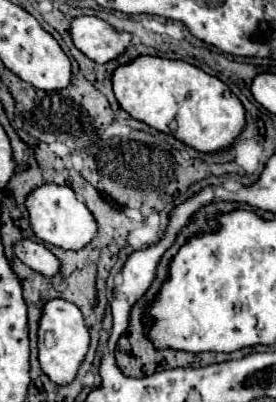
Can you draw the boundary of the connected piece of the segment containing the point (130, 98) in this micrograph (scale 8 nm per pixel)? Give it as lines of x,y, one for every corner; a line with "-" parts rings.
140,55
114,69
112,85
120,107
128,115
162,133
174,135
202,153
228,147
244,129
246,111
238,97
230,93
218,77
212,77
182,59

